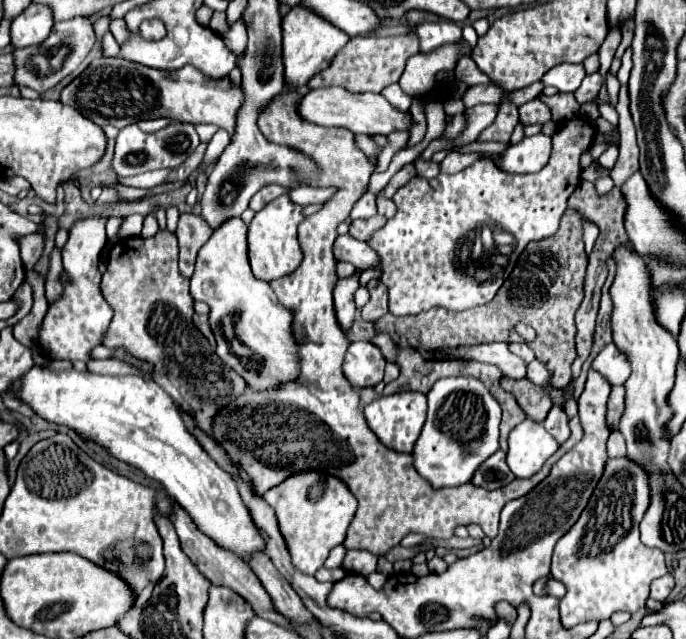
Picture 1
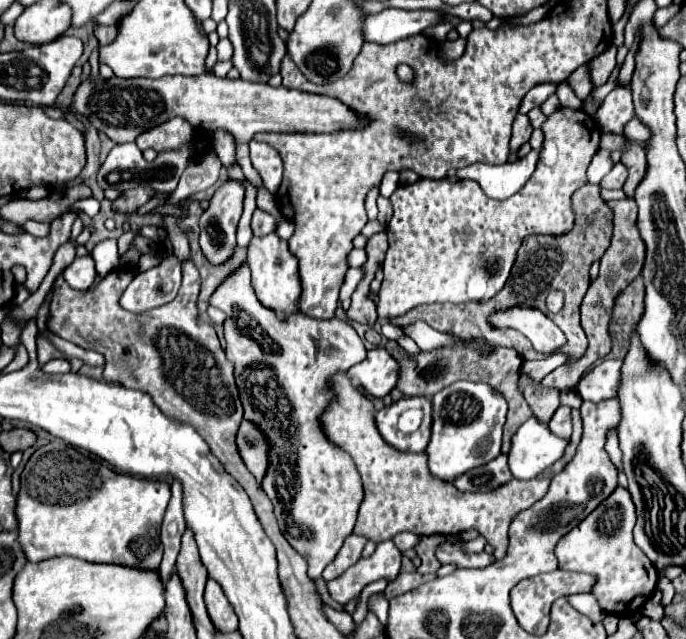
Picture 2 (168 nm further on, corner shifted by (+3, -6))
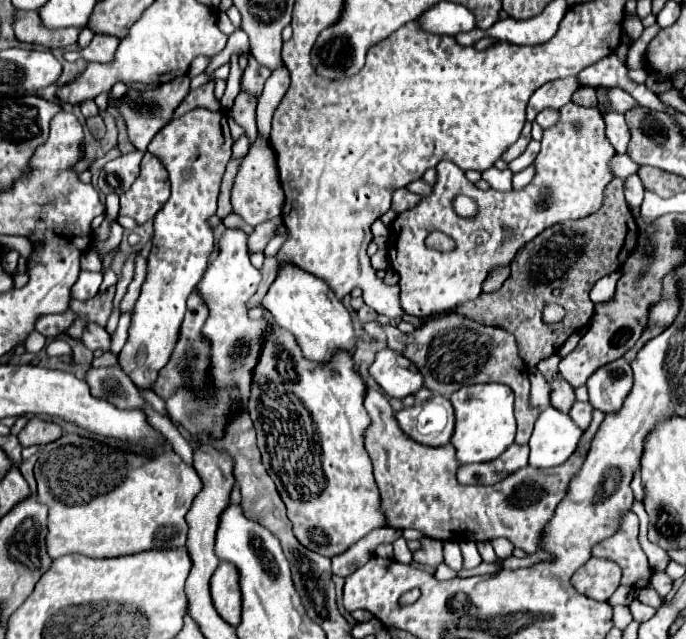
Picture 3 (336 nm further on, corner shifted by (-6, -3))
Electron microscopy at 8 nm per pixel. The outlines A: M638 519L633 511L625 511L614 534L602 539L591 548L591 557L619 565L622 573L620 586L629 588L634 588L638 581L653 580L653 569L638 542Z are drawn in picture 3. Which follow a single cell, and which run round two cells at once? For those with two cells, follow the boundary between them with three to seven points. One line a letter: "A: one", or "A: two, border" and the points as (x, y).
A: one

